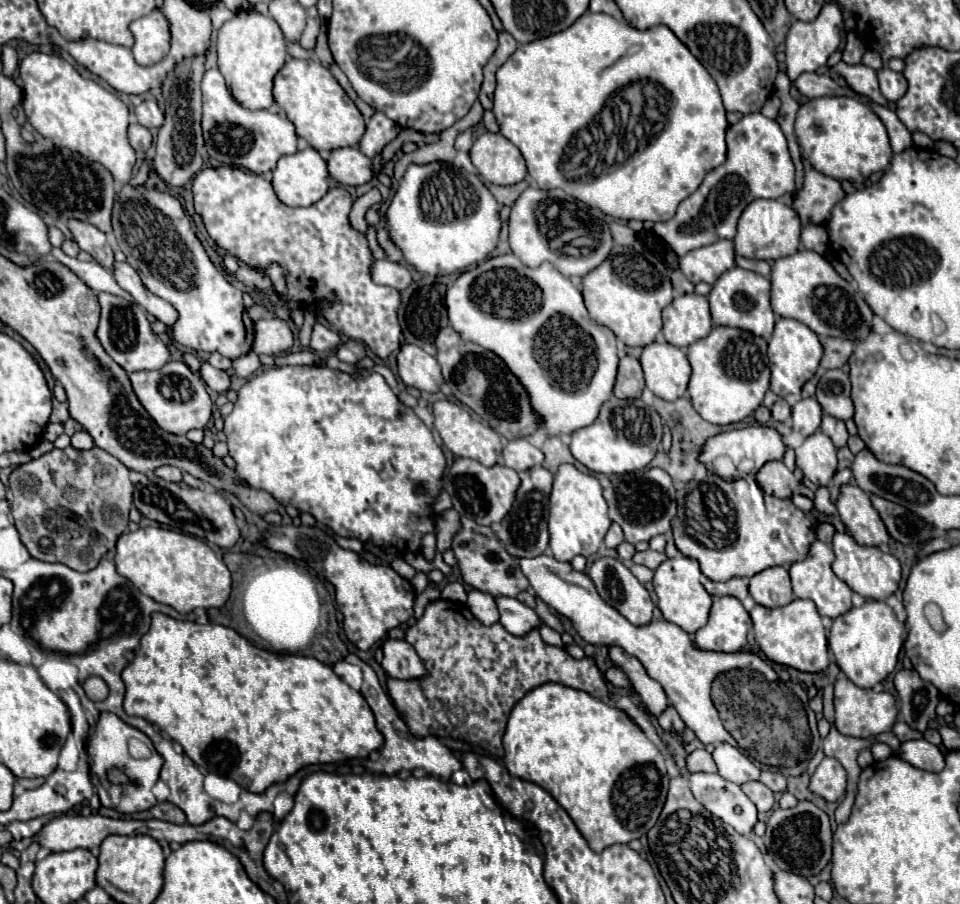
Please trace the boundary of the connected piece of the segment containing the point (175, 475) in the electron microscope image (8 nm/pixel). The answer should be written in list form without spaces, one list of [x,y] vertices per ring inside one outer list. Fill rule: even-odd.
[[[160,466],[160,468],[154,470],[154,474],[168,480],[168,482],[180,482],[182,480],[182,472],[174,466]]]

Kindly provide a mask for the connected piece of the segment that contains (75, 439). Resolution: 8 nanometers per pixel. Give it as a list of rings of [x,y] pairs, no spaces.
[[[78,430],[72,436],[72,446],[78,448],[78,450],[90,450],[94,446],[94,440],[86,430]]]

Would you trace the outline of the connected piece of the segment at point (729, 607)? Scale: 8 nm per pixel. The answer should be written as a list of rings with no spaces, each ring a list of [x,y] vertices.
[[[734,596],[714,598],[710,620],[694,634],[694,644],[702,650],[738,652],[748,638],[752,620],[742,602]]]

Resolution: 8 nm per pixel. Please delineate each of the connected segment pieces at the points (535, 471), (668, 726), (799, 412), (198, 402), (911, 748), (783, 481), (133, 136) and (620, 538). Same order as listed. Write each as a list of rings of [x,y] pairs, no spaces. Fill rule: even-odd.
[[[536,466],[526,472],[520,472],[520,478],[522,484],[518,488],[516,502],[510,514],[500,522],[500,530],[496,532],[496,536],[512,556],[534,558],[544,554],[544,550],[548,548],[548,498],[554,474],[548,472],[544,466]]]
[[[668,706],[657,721],[660,727],[666,732],[674,730],[677,733],[680,733],[686,730],[684,722],[672,706]]]
[[[802,398],[792,406],[792,428],[802,436],[810,436],[820,428],[822,408],[816,398]]]
[[[190,370],[190,386],[192,385],[192,398],[186,402],[176,402],[176,400],[166,400],[160,394],[160,372],[132,372],[130,382],[134,388],[134,394],[138,396],[140,404],[146,408],[146,412],[152,416],[152,420],[166,432],[170,434],[186,434],[192,428],[204,428],[212,416],[212,400],[206,392],[206,384],[202,382],[200,376],[195,375]],[[192,375],[192,376],[191,376]]]
[[[906,740],[900,744],[898,756],[906,760],[908,764],[928,770],[928,772],[940,772],[944,768],[944,756],[942,752],[930,744],[928,740]]]
[[[768,462],[760,472],[756,474],[756,482],[766,494],[772,494],[776,498],[790,498],[794,494],[796,476],[782,464],[782,462]]]
[[[132,122],[128,126],[128,140],[134,150],[142,150],[142,152],[146,152],[152,144],[152,136],[150,136],[148,128],[144,128],[142,124],[136,124],[136,122]]]
[[[612,524],[606,538],[604,538],[604,544],[608,548],[616,548],[620,542],[624,542],[624,532],[622,532],[622,528],[618,524]]]

